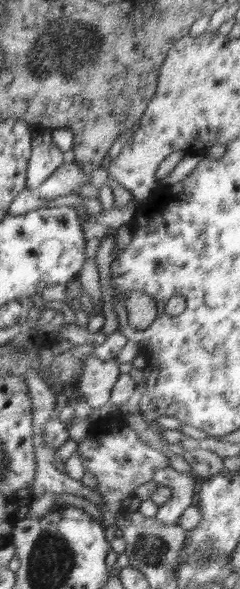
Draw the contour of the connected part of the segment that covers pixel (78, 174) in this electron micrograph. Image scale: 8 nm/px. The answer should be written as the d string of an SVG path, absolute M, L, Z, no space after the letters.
M70 157L38 189L41 198L52 200L65 194L79 194L81 186L93 184L99 191L103 184L111 178L108 171L102 167L85 174L83 168Z

